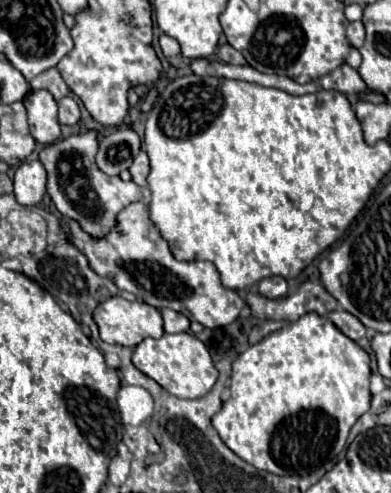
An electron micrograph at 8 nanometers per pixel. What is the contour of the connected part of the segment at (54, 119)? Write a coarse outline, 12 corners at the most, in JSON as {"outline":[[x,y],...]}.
{"outline":[[46,90],[24,96],[34,140],[62,138],[56,100]]}

